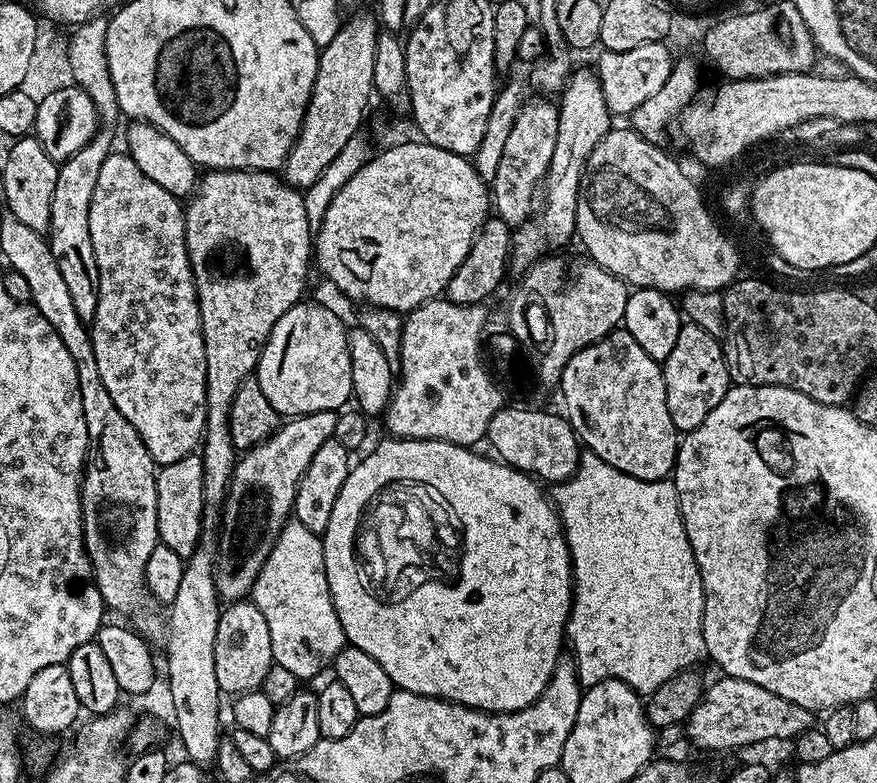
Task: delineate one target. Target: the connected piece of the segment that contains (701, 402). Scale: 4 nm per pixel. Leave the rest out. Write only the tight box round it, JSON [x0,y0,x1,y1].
[662,323,730,434]

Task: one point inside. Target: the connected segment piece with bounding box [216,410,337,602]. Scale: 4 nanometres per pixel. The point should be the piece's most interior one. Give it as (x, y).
(261, 495)

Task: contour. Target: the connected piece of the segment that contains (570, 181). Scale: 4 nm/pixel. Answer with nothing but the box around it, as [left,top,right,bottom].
[510,67,614,270]

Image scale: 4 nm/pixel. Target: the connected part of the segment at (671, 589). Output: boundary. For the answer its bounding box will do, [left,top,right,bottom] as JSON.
[554,450,705,694]

